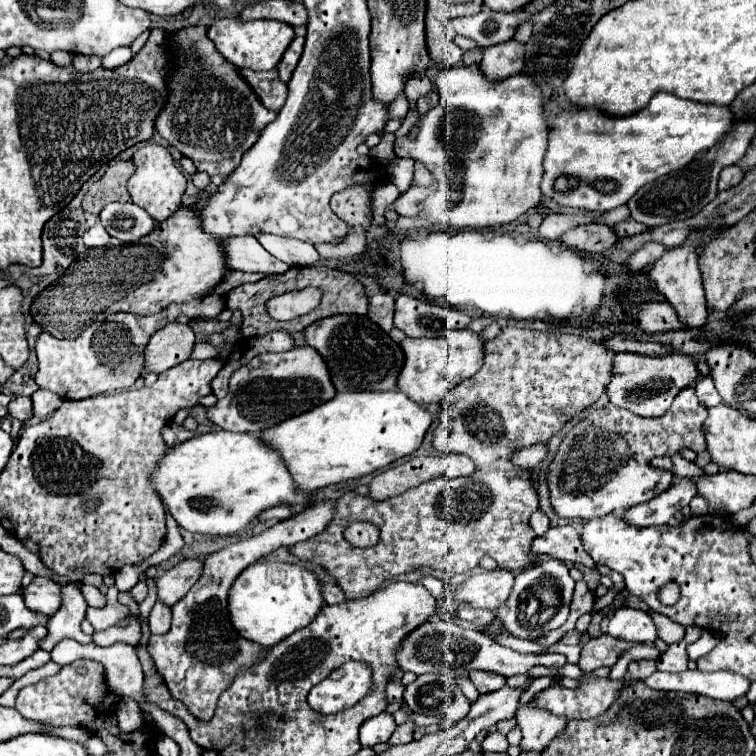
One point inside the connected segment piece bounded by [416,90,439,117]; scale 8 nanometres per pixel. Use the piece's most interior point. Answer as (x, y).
(424, 104)

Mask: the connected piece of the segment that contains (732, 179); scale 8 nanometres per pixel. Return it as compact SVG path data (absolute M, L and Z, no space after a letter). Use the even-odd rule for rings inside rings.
M730 165L730 167L726 167L726 169L720 173L718 189L720 189L720 191L732 189L732 187L736 187L742 179L744 179L744 171L742 171L738 165Z

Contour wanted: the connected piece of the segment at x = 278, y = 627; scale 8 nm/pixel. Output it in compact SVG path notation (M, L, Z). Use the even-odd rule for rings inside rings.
M256 561L232 583L228 597L228 613L232 615L234 629L248 637L248 641L272 647L292 635L294 631L312 623L322 609L324 599L320 595L320 581L304 567L274 561Z

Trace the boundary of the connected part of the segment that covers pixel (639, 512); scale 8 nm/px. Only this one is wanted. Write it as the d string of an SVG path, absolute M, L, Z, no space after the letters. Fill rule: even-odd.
M680 479L674 485L670 485L664 493L656 495L652 501L630 507L624 513L624 521L636 527L664 525L674 517L676 511L686 507L692 497L696 497L696 487L688 479Z

